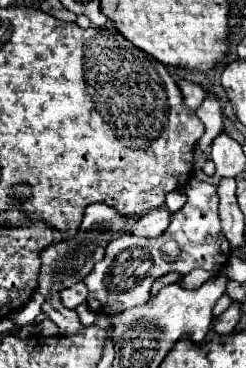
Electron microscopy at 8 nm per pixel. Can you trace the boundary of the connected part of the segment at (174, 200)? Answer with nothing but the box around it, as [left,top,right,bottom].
[165,188,187,212]

